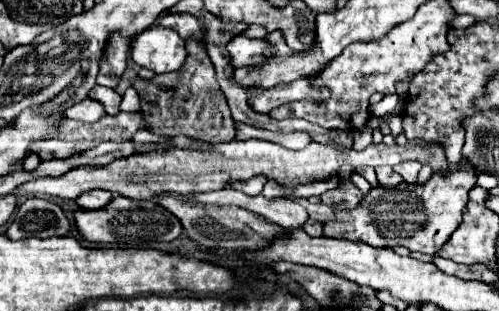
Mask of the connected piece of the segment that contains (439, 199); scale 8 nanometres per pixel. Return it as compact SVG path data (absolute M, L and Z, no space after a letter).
M461 159L463 171L447 173L445 177L433 175L425 185L399 185L387 189L379 185L359 203L357 209L335 209L337 221L325 223L327 237L347 237L369 243L373 247L407 247L409 251L421 251L425 255L437 255L447 243L453 231L461 225L461 211L467 205L467 193L475 185L475 169Z

